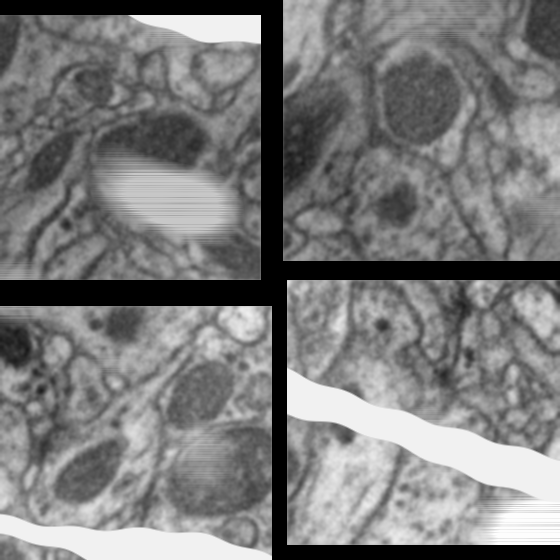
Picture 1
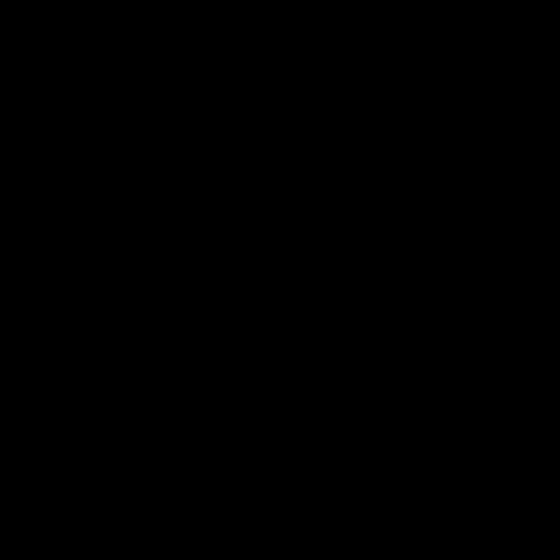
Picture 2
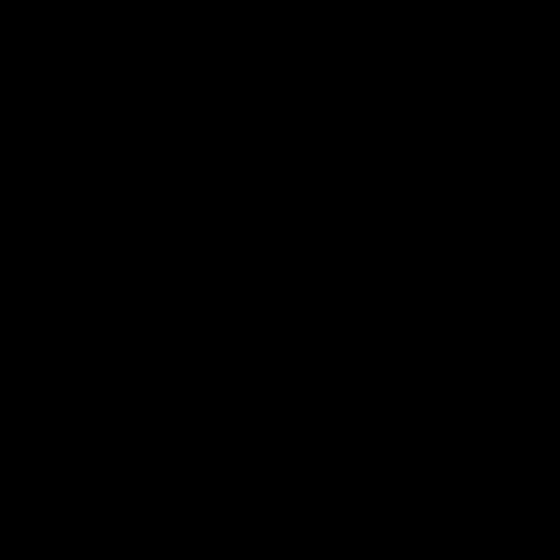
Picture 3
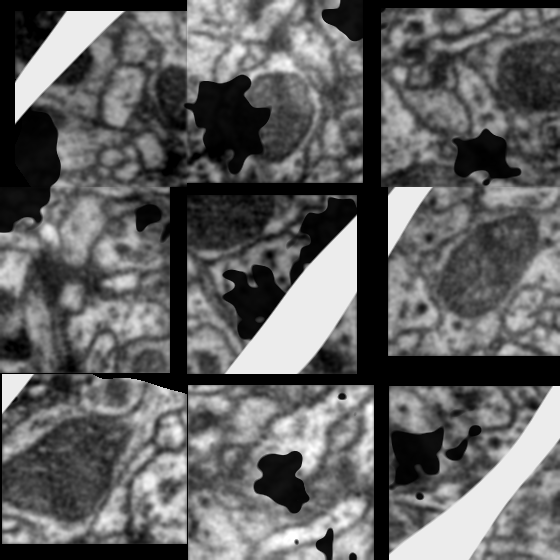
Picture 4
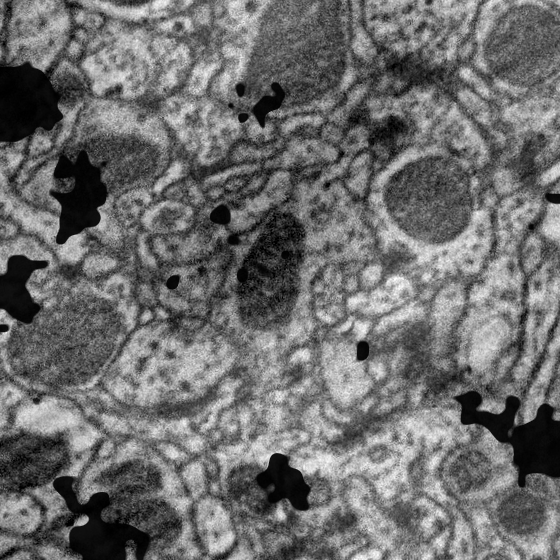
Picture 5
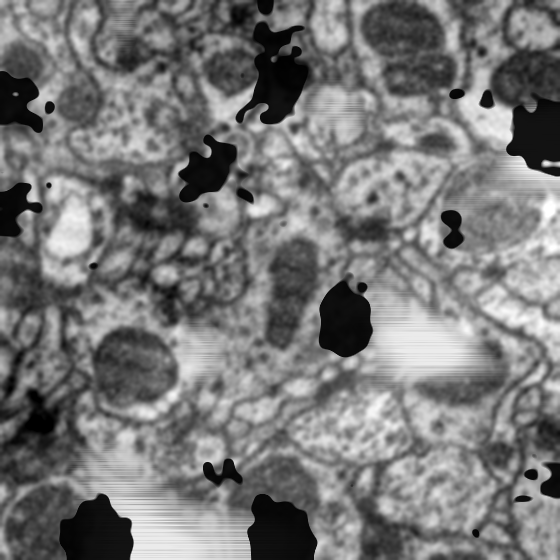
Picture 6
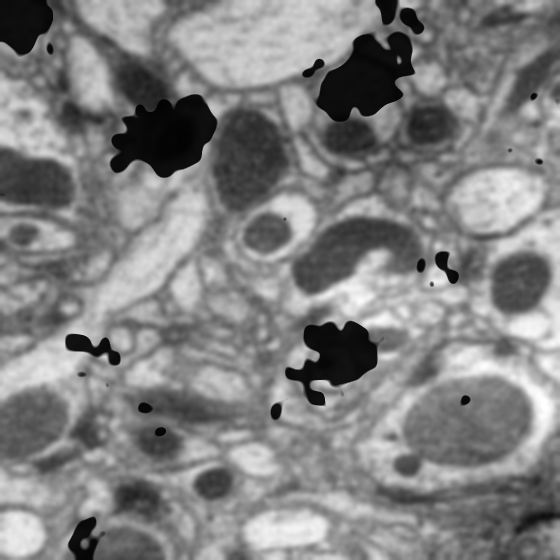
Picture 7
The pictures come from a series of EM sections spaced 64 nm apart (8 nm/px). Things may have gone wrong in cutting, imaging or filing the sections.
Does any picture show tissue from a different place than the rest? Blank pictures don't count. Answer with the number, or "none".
7

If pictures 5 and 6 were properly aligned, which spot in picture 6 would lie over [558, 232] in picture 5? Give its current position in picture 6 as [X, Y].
[6, 346]

